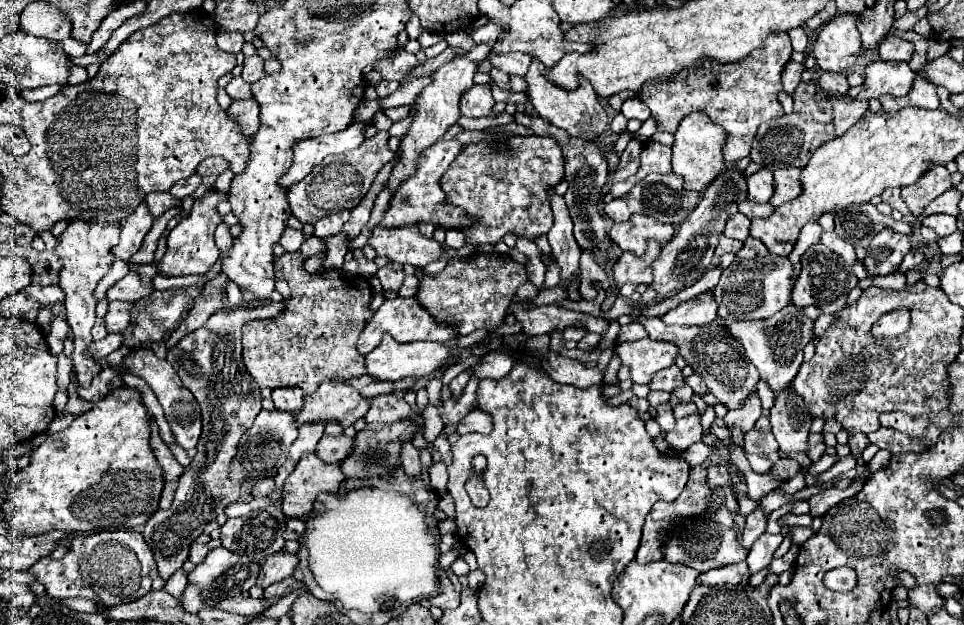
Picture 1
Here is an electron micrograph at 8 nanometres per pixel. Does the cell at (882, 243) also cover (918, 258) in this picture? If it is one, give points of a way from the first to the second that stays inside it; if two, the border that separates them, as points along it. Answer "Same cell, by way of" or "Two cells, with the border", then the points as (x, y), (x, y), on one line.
Two cells, with the border (897, 271), (897, 266), (902, 262), (904, 257), (914, 250)

